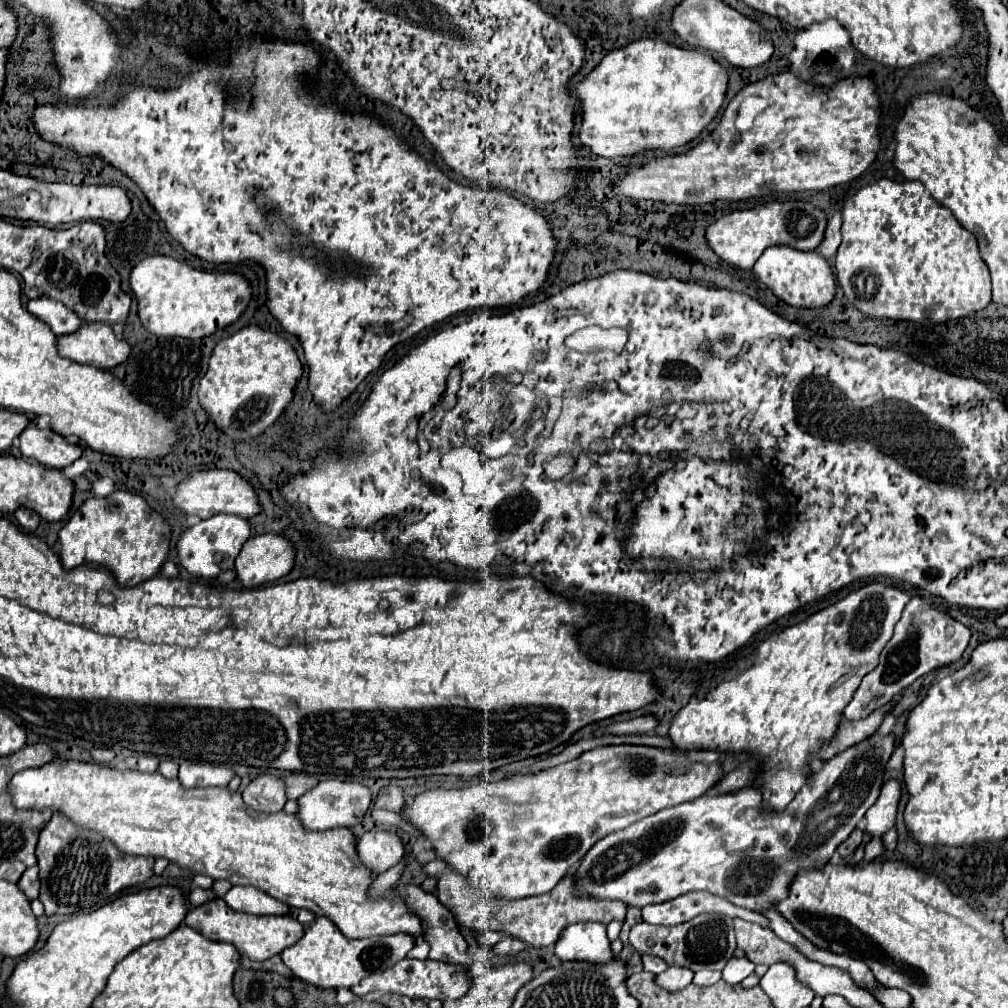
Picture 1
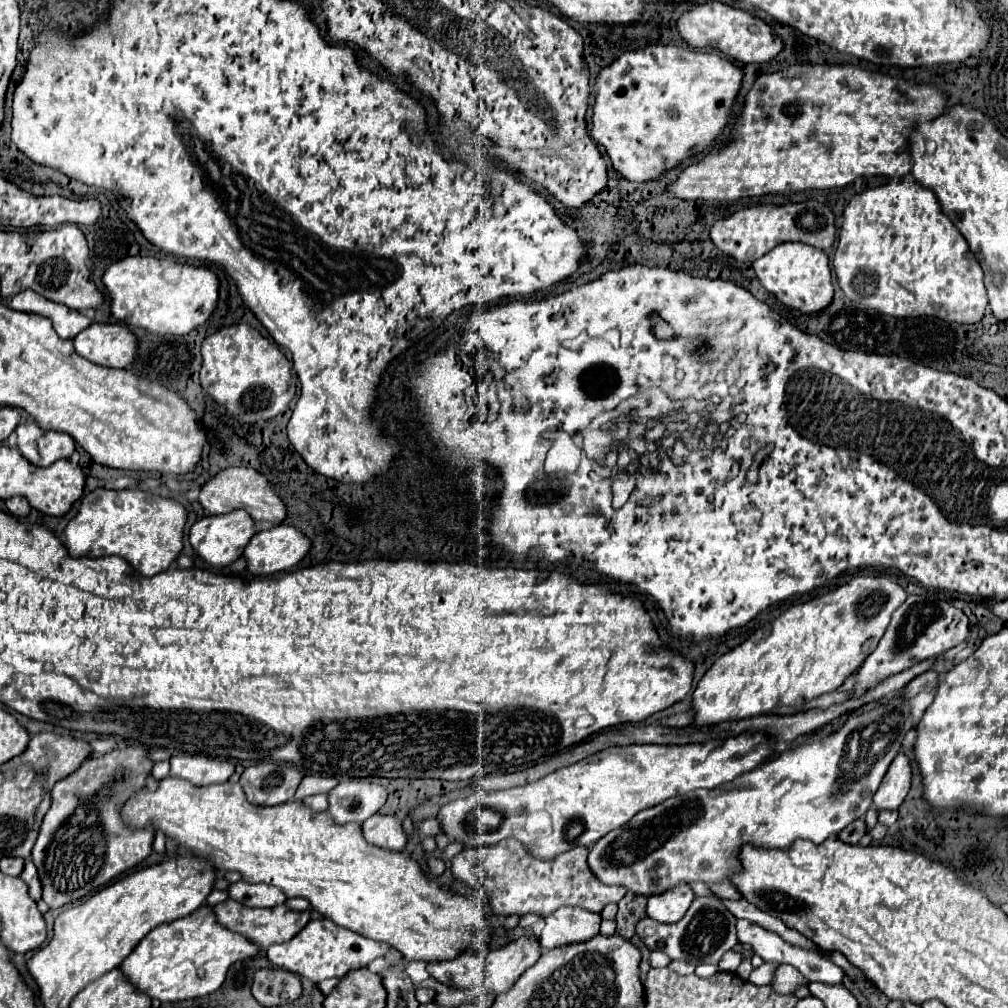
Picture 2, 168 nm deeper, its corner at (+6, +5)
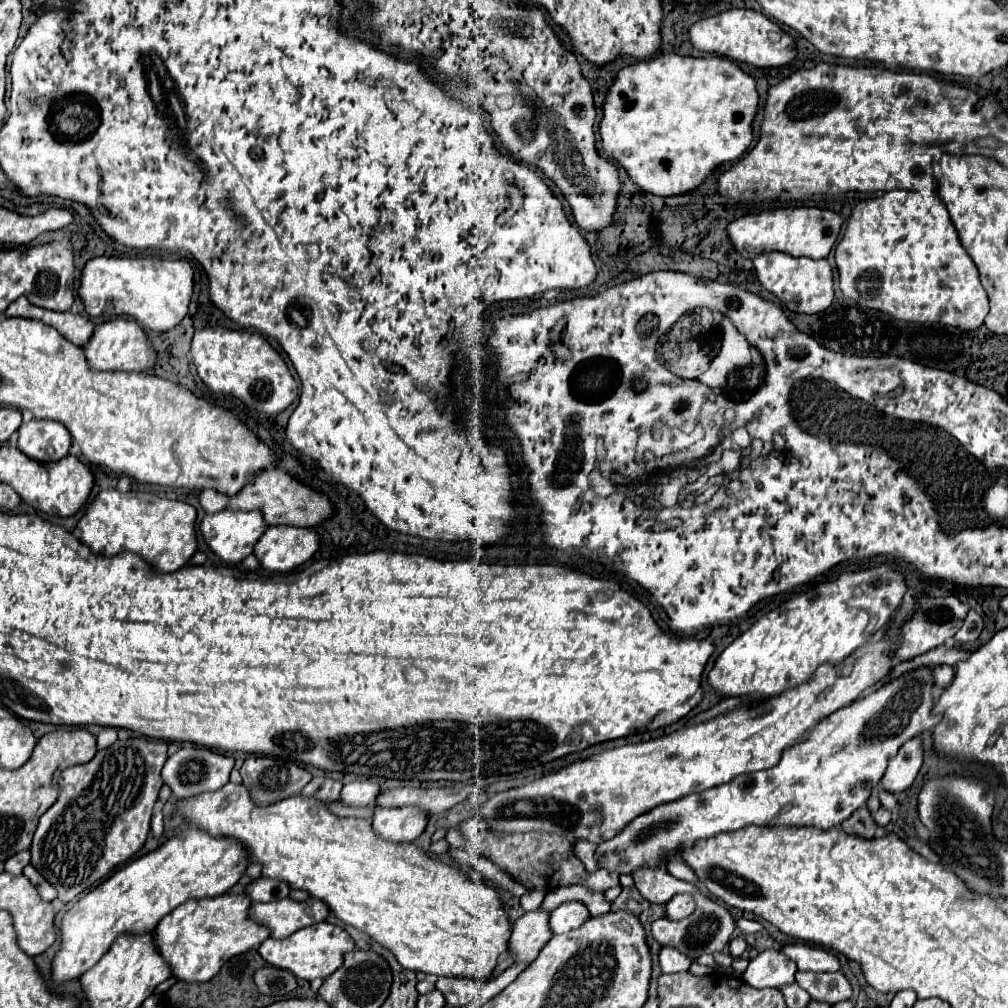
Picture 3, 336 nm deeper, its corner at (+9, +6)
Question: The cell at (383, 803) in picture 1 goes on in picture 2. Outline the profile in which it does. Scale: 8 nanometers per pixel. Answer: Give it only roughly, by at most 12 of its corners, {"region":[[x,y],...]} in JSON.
{"region":[[424,818],[418,824],[420,836],[440,834],[436,818]]}

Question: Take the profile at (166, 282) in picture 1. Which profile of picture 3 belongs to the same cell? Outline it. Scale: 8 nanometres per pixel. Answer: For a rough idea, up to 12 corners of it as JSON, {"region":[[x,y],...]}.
{"region":[[95,257],[79,277],[91,317],[173,329],[189,309],[183,259]]}

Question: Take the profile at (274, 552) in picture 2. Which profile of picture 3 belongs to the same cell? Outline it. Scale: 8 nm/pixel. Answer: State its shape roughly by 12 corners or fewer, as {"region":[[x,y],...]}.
{"region":[[269,527],[255,557],[271,573],[289,573],[319,549],[313,529]]}

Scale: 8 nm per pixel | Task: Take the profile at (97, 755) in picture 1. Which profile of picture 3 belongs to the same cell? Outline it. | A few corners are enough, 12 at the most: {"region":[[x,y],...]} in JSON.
{"region":[[104,728],[96,737],[98,751],[117,740],[117,729]]}

